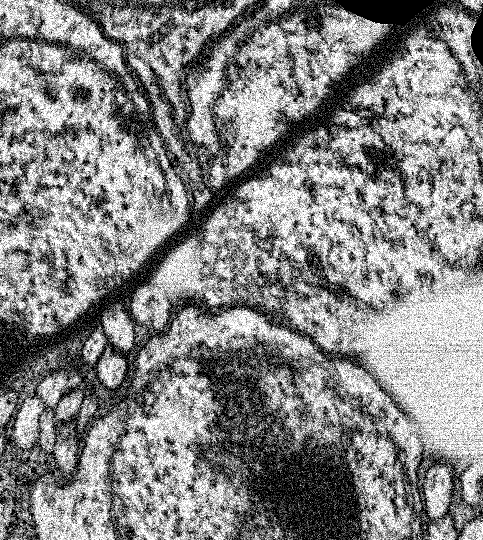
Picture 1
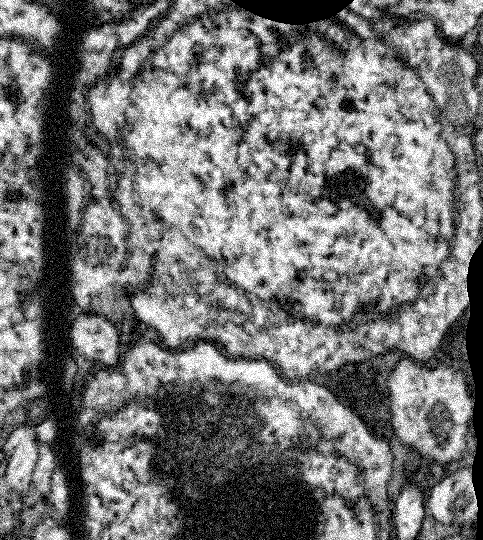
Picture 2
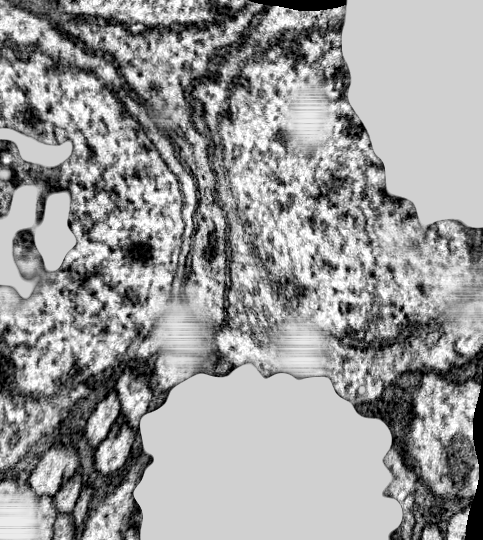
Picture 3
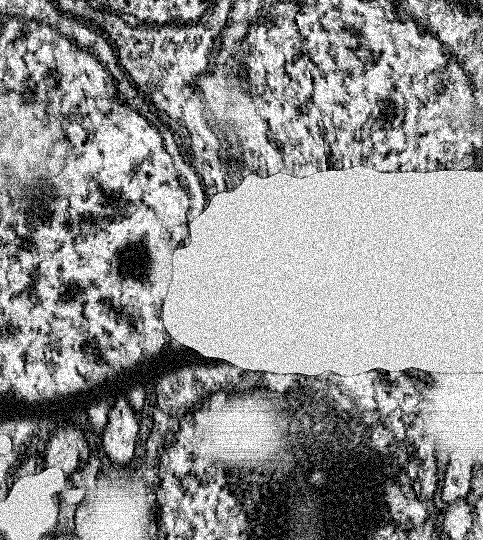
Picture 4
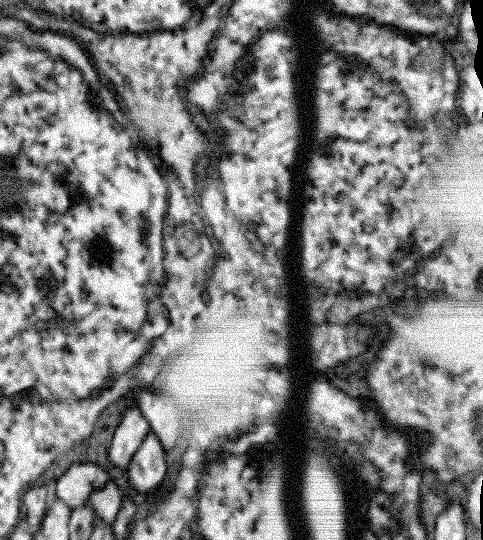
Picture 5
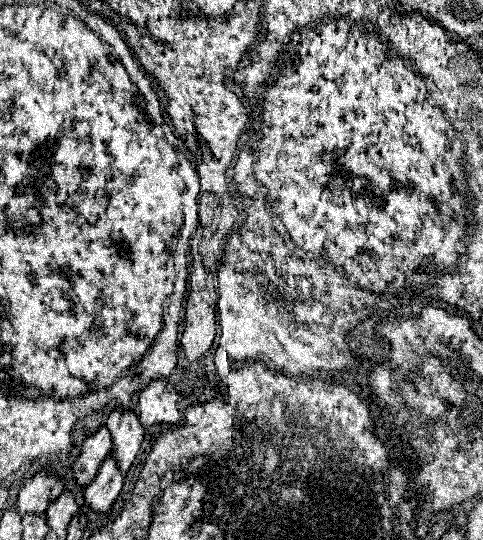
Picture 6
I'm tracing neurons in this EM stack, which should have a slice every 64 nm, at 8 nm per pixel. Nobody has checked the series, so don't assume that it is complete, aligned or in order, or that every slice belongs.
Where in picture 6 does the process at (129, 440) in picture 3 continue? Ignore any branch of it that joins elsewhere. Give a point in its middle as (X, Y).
(101, 493)

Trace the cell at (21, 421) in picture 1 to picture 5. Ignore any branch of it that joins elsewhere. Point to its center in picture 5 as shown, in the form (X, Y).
(56, 536)

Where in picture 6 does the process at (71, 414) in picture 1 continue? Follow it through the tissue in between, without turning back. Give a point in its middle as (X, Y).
(59, 514)

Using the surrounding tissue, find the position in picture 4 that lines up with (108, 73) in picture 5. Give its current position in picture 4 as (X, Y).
(132, 66)

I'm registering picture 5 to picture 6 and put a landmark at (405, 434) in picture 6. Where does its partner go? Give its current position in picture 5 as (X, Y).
(390, 424)

